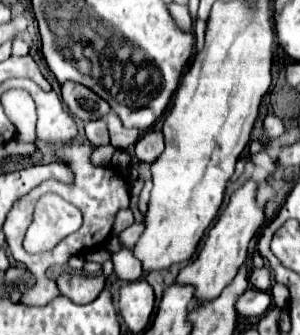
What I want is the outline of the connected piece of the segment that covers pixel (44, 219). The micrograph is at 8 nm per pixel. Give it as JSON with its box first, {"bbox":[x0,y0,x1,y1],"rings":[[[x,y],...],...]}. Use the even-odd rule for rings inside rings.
{"bbox":[23,194,82,253],"rings":[[[45,194],[35,204],[33,222],[26,231],[23,246],[29,253],[51,250],[61,238],[78,230],[82,222],[82,213],[73,204],[57,194]]]}

